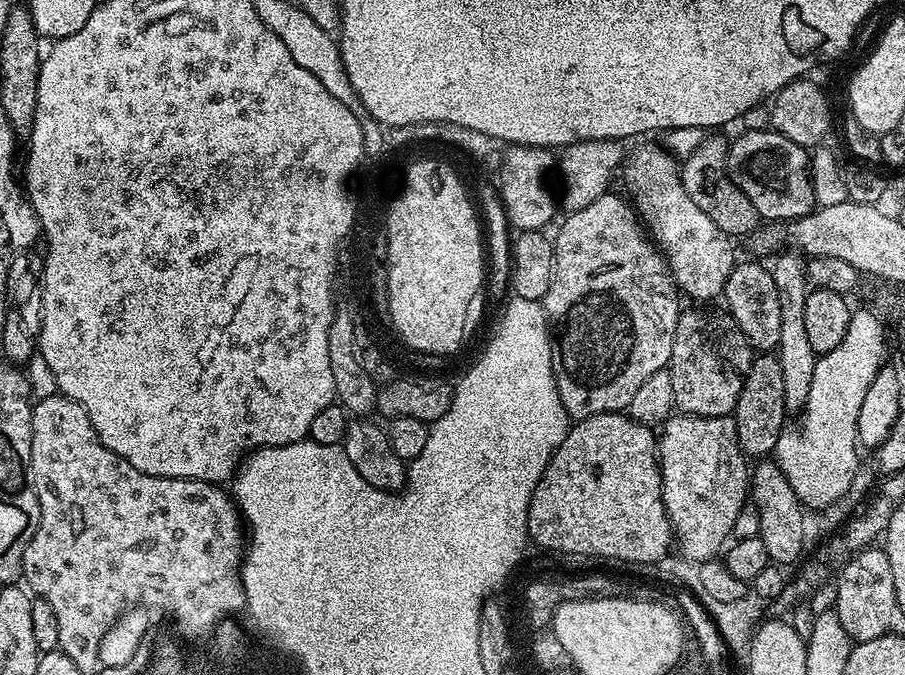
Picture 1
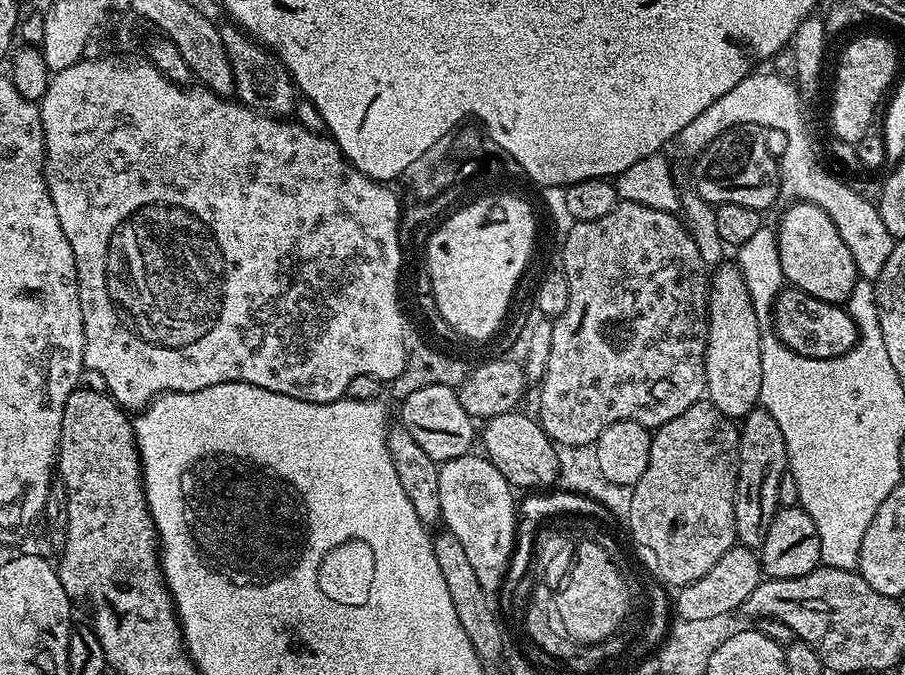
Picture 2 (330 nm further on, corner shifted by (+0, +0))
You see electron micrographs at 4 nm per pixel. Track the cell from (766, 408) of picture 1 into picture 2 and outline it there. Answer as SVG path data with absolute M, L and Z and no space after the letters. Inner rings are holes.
M762 406L751 408L742 417L739 430L740 465L734 494L736 538L747 548L759 549L770 529L771 519L781 507L779 483L782 482L784 472L788 471L788 451L782 438L782 426L778 426L778 422L774 422L774 414Z

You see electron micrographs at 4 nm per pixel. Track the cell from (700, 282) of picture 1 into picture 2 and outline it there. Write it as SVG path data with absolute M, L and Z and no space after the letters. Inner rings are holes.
M724 262L711 273L708 290L708 349L704 355L706 362L707 399L722 414L733 418L742 418L751 408L760 404L762 390L762 354L760 353L760 334L762 325L758 322L758 314L754 310L754 302L750 298L750 290L746 290L746 282L736 268L735 263Z

